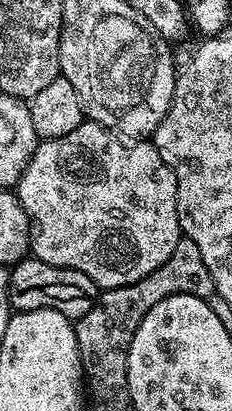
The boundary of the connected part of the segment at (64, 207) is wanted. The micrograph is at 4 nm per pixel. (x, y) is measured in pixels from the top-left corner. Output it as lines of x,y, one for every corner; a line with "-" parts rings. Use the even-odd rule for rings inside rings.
90,120
73,128
69,136
40,141
21,176
17,193
33,227
30,253
45,264
85,272
103,290
128,286
161,268
173,256
181,237
177,180
155,145
147,140
128,144
120,135

